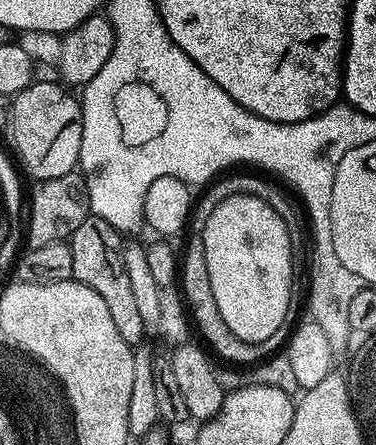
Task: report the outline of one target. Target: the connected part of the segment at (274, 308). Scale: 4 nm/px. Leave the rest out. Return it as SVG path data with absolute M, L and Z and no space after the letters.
M240 194L225 198L209 214L205 230L201 233L205 246L205 266L209 266L209 282L213 285L213 300L225 318L225 326L250 344L265 342L288 322L287 311L291 308L291 240L293 234L285 226L281 214L269 206L259 194Z

